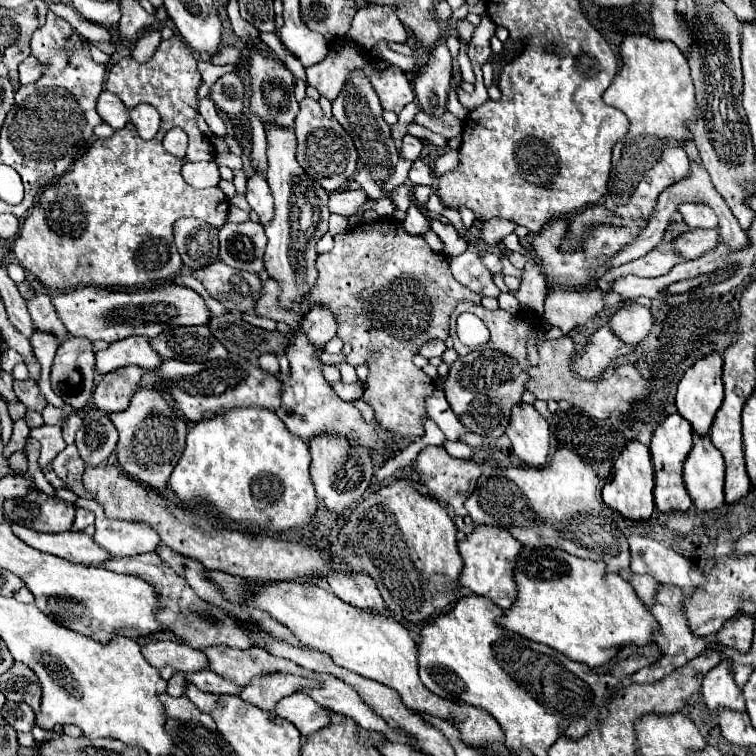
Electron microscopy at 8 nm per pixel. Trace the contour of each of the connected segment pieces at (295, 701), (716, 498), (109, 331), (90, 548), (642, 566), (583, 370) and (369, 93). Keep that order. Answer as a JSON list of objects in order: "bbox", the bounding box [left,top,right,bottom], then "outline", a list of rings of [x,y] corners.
[{"bbox":[273,693,329,737],"outline":[[[291,693],[283,697],[273,711],[273,717],[281,717],[291,721],[303,737],[323,729],[329,725],[329,717],[323,707],[319,707],[309,695],[305,693]]]},{"bbox":[683,435,725,511],"outline":[[[709,435],[701,439],[693,437],[693,449],[683,467],[683,481],[697,509],[715,511],[725,505],[723,475],[723,455],[713,447]]]},{"bbox":[51,283,211,343],"outline":[[[165,283],[149,291],[109,291],[99,287],[79,287],[69,293],[51,295],[53,307],[73,337],[85,337],[91,343],[101,339],[107,343],[121,341],[131,335],[157,337],[161,331],[179,325],[207,325],[211,311],[205,299],[189,289],[175,283]]]},{"bbox":[9,521,109,565],"outline":[[[9,521],[13,533],[27,543],[29,547],[35,547],[37,551],[51,553],[57,557],[63,557],[71,563],[81,563],[81,565],[101,565],[105,559],[109,559],[107,551],[97,547],[89,535],[83,531],[69,531],[69,533],[39,533],[29,527],[17,525]]]},{"bbox":[629,535,695,591],"outline":[[[631,535],[629,539],[631,549],[631,571],[633,573],[647,573],[655,577],[659,583],[681,587],[683,591],[693,591],[695,585],[689,577],[691,561],[683,555],[675,553],[671,547],[657,543],[649,537]]]},{"bbox":[573,325,635,379],"outline":[[[603,325],[601,329],[593,333],[585,351],[579,351],[575,355],[573,369],[579,377],[597,379],[605,371],[605,367],[611,363],[611,359],[633,353],[633,351],[635,351],[633,345],[621,343],[621,339],[613,333],[613,329],[609,325]]]},{"bbox":[333,75,399,187],"outline":[[[353,75],[353,79],[349,79],[349,83],[343,87],[341,95],[333,101],[333,117],[353,137],[355,147],[359,151],[361,165],[373,175],[375,183],[379,187],[383,187],[383,183],[395,173],[399,153],[397,153],[393,137],[391,137],[391,129],[383,119],[383,107],[379,103],[379,97],[373,91],[371,83],[365,79],[365,75]]]}]

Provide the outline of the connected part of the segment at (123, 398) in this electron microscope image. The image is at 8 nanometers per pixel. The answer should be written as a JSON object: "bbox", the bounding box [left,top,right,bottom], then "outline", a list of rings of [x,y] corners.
{"bbox":[93,367,141,415],"outline":[[[121,367],[105,373],[93,391],[93,403],[97,409],[105,415],[125,411],[133,393],[137,391],[141,375],[141,367]]]}

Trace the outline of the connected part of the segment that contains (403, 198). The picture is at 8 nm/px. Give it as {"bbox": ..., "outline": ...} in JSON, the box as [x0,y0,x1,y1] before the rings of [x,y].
{"bbox":[393,185,413,211],"outline":[[[401,185],[401,187],[397,187],[397,189],[395,189],[393,203],[397,205],[397,209],[407,211],[407,209],[409,209],[409,205],[413,203],[413,193],[411,193],[411,187],[409,187],[409,185]]]}

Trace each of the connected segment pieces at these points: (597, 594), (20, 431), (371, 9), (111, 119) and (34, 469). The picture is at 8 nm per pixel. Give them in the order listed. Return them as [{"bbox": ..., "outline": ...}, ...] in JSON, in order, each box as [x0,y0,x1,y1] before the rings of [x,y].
[{"bbox":[501,547,659,667],"outline":[[[523,547],[515,567],[515,579],[517,579],[519,595],[513,607],[501,617],[501,627],[521,633],[537,643],[545,643],[561,651],[569,659],[587,663],[589,667],[607,665],[625,645],[645,647],[653,643],[653,633],[659,629],[655,617],[649,613],[645,603],[641,603],[641,599],[633,593],[631,583],[617,573],[607,573],[605,563],[601,561],[581,559],[561,549]]]},{"bbox":[4,419,30,458],"outline":[[[19,419],[13,423],[13,433],[7,446],[4,448],[4,456],[9,458],[17,450],[23,450],[29,438],[30,428],[25,419]]]},{"bbox":[347,5,407,51],"outline":[[[369,5],[369,7],[355,13],[347,37],[353,39],[365,51],[371,51],[373,43],[379,39],[405,43],[407,41],[407,27],[397,17],[395,7]]]},{"bbox":[97,91,129,129],"outline":[[[103,91],[97,99],[97,113],[103,117],[107,125],[113,129],[123,129],[129,121],[129,109],[123,105],[123,101],[113,95],[111,91]]]},{"bbox":[29,465,55,495],"outline":[[[29,465],[29,475],[33,477],[33,483],[35,483],[35,487],[37,487],[37,489],[45,491],[47,495],[55,495],[55,489],[53,489],[53,485],[51,485],[51,483],[45,479],[43,471],[39,469],[39,465]]]}]

